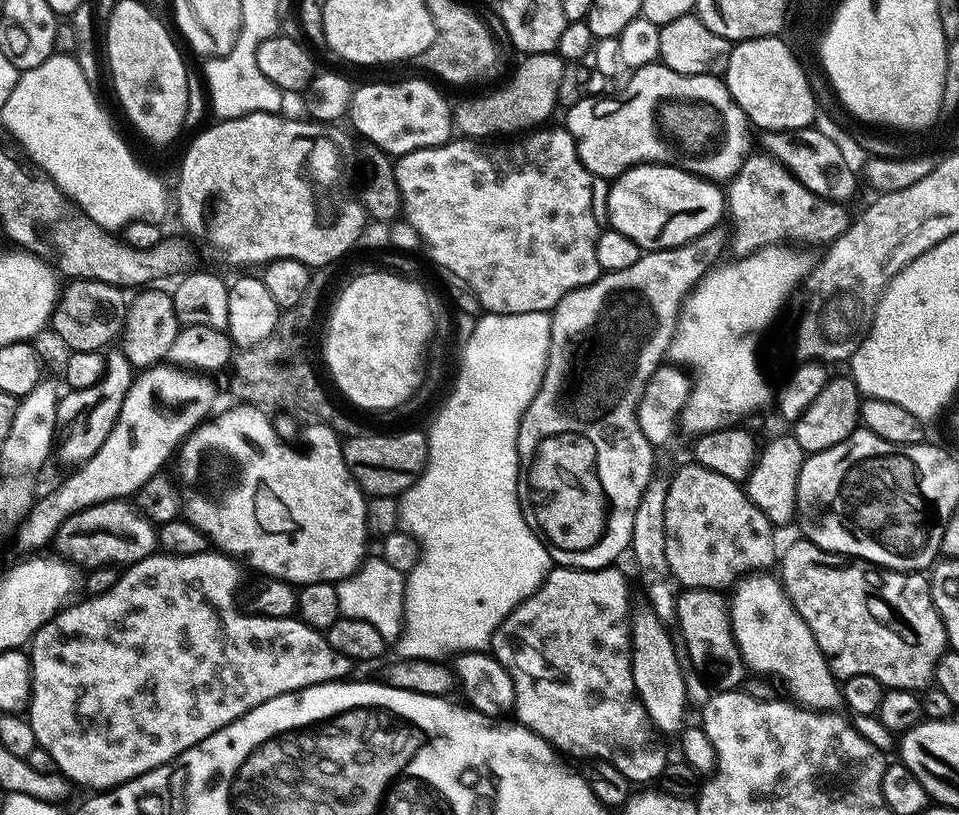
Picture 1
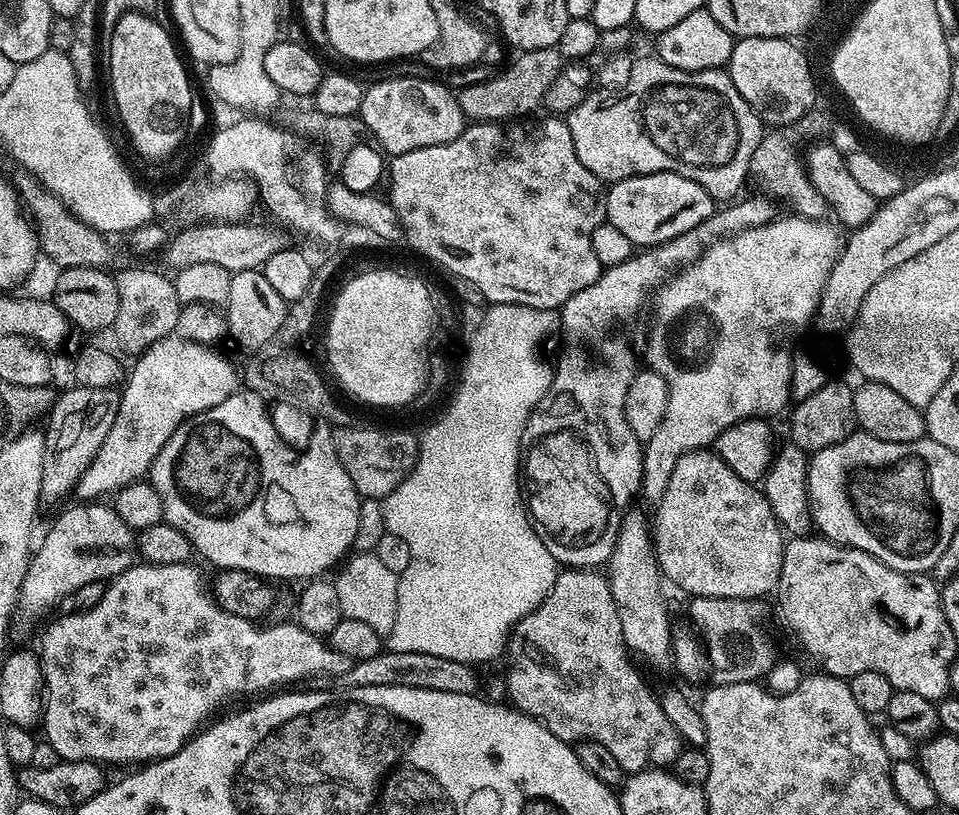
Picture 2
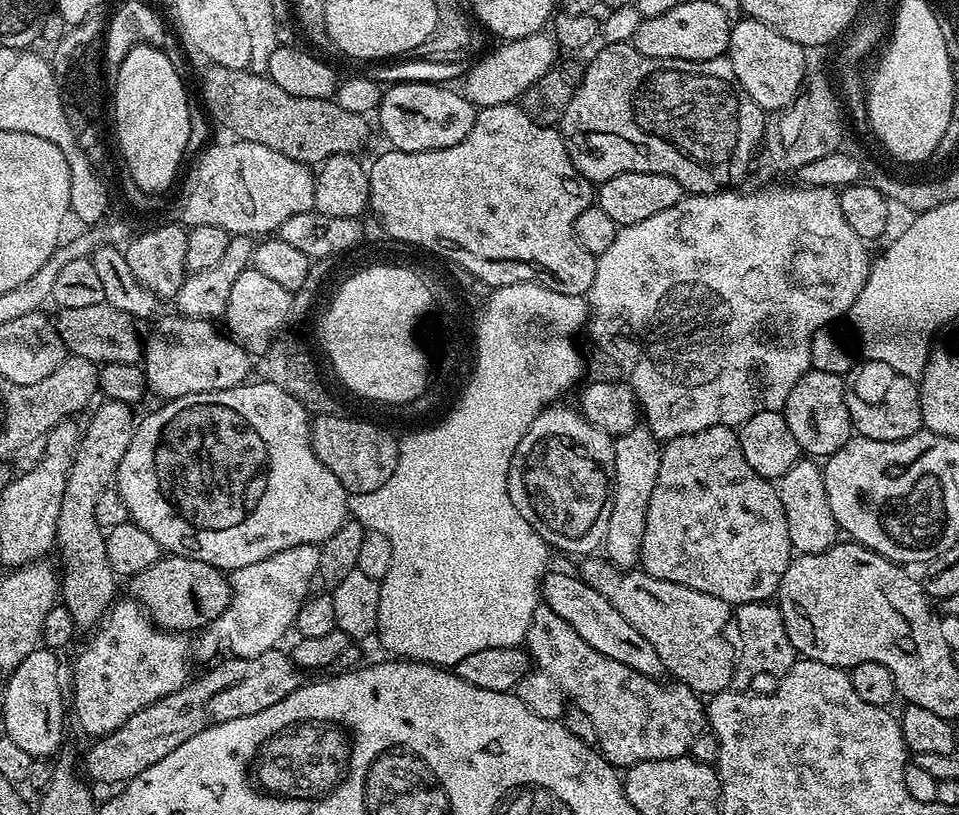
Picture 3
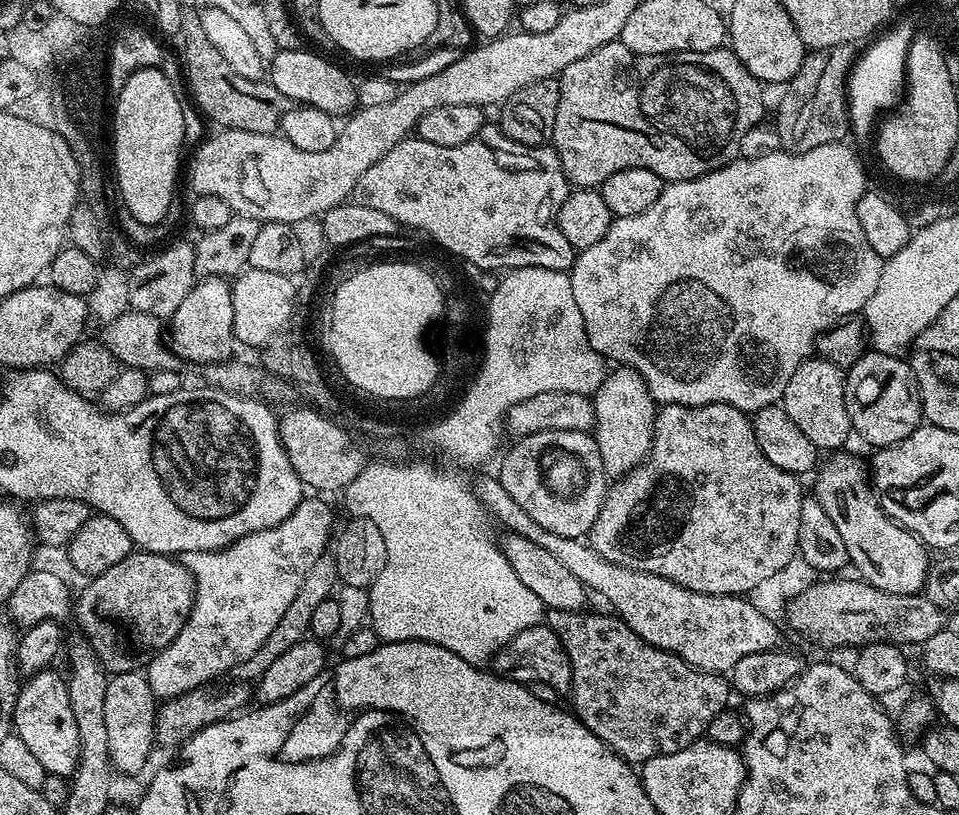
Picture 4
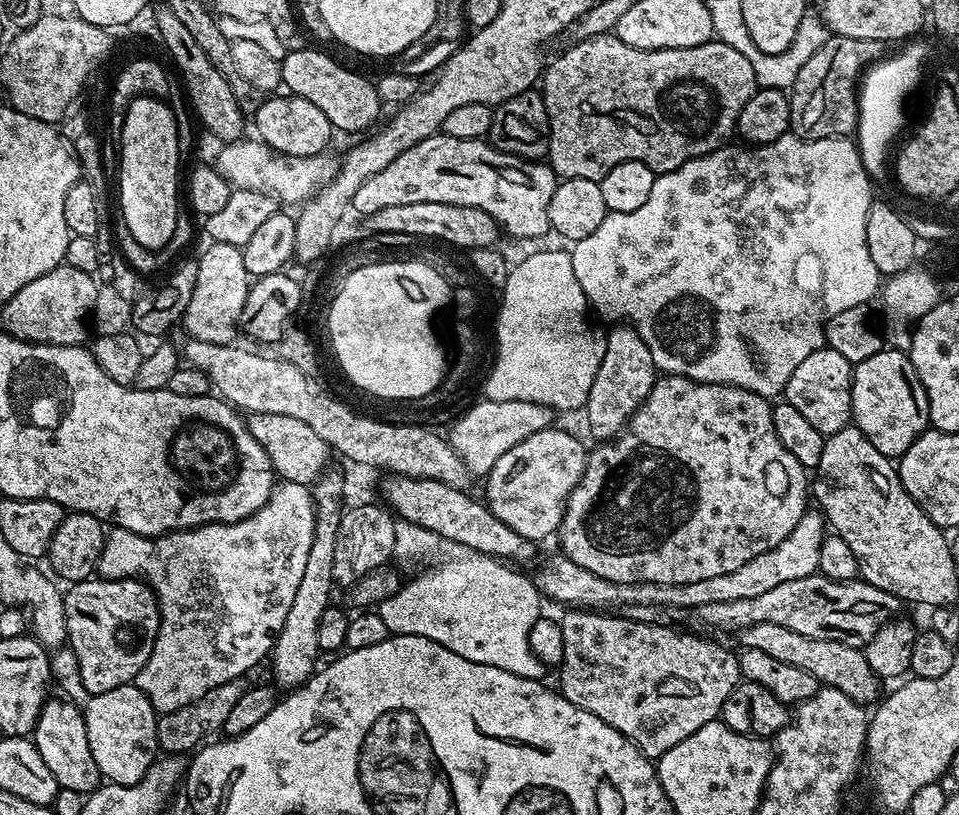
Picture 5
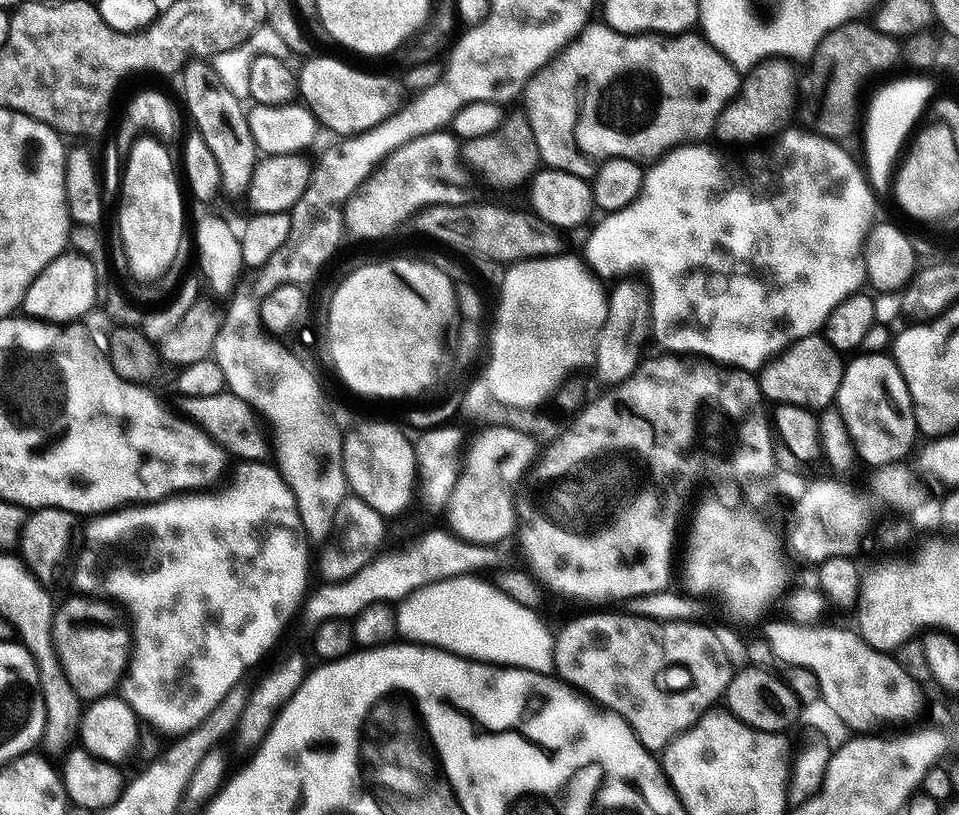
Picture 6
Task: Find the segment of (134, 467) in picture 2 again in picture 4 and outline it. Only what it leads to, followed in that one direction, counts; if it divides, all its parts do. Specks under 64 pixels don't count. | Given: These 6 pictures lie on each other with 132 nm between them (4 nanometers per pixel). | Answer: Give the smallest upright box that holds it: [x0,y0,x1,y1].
[170,276,234,366]

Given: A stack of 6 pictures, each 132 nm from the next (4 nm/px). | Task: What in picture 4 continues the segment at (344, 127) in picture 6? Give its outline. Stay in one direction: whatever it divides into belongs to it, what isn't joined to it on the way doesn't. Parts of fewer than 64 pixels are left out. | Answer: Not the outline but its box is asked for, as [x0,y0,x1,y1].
[270,50,357,118]

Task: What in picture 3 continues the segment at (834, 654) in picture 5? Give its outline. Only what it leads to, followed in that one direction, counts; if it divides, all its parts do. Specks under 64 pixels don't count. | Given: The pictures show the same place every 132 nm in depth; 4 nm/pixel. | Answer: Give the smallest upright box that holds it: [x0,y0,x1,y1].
[578,558,736,694]

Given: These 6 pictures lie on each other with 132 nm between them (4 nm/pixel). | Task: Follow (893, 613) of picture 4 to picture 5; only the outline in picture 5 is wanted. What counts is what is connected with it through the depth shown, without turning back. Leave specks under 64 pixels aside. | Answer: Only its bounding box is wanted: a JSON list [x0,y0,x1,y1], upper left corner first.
[690,574,898,649]

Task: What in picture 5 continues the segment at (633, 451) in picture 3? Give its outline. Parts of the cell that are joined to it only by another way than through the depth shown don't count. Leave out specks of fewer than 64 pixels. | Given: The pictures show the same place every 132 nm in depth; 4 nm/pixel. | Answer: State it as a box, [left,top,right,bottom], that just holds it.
[586,326,658,442]

